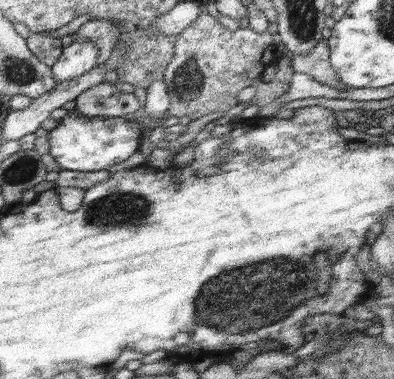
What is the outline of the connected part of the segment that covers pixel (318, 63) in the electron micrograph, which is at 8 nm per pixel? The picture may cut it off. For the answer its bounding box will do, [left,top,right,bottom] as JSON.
[291,40,348,90]

